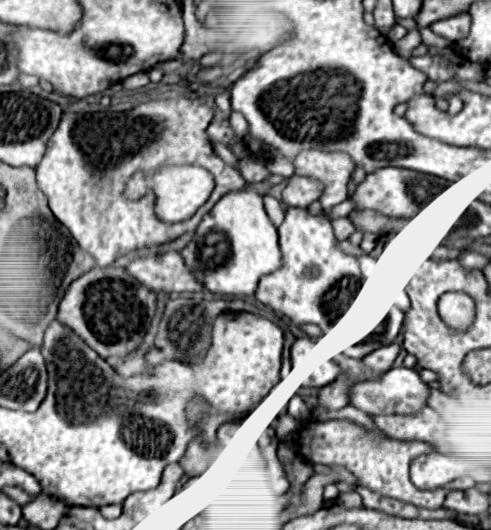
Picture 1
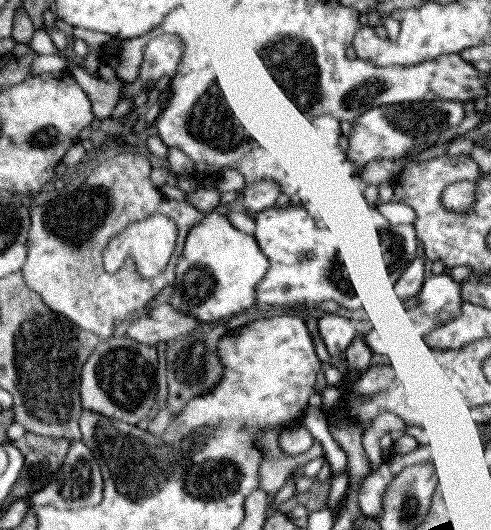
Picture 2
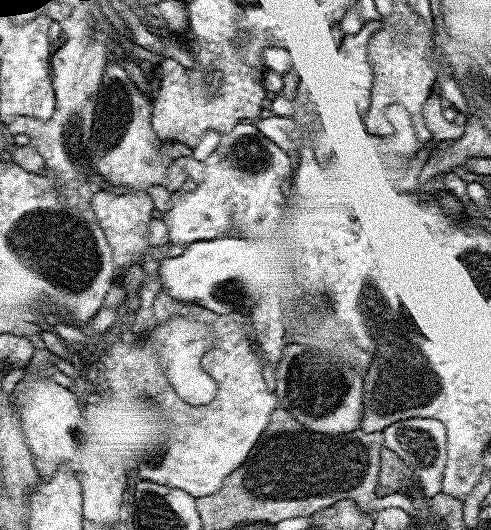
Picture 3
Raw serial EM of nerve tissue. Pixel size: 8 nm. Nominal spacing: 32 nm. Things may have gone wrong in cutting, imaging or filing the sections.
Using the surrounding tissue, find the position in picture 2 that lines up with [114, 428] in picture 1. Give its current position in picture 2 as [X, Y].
[175, 487]

